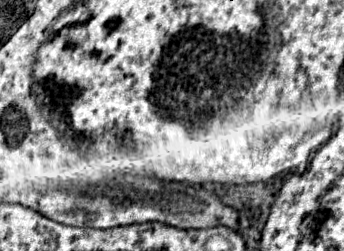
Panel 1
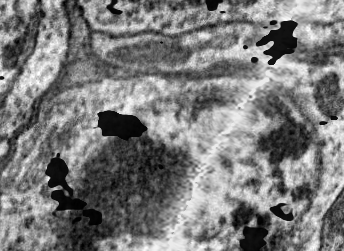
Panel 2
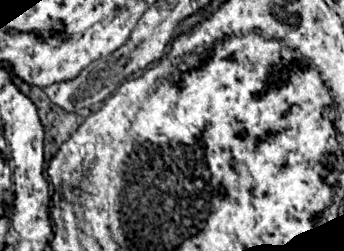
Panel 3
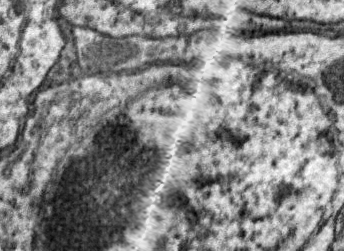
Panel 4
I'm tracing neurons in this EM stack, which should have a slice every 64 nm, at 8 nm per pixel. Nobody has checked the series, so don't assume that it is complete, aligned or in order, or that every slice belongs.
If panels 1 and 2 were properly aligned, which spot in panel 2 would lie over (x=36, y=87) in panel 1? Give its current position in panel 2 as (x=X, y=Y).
(x=308, y=144)

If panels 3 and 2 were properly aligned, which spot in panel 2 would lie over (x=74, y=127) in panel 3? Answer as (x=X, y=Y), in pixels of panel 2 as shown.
(x=87, y=78)

